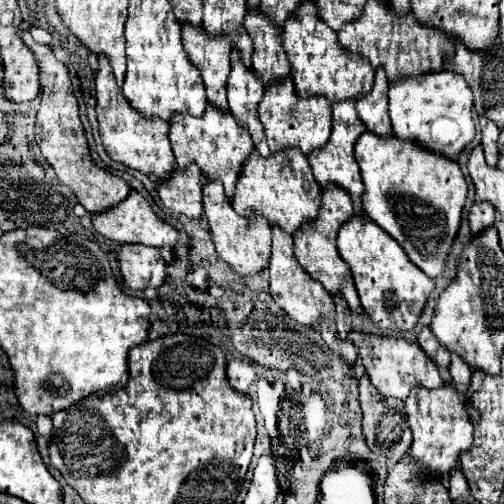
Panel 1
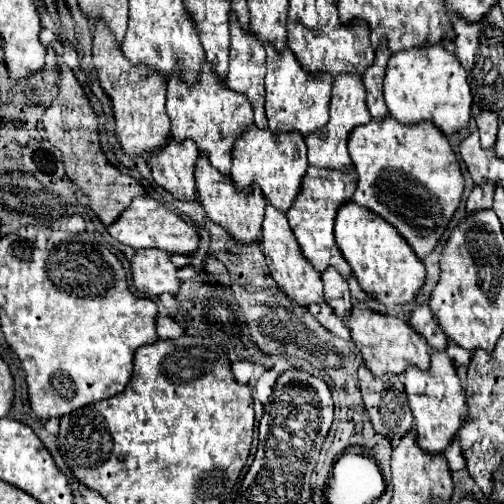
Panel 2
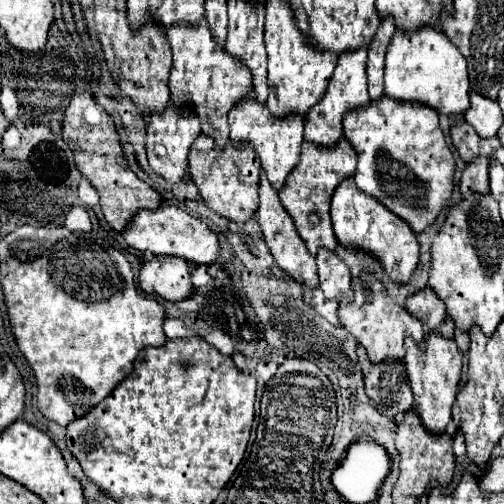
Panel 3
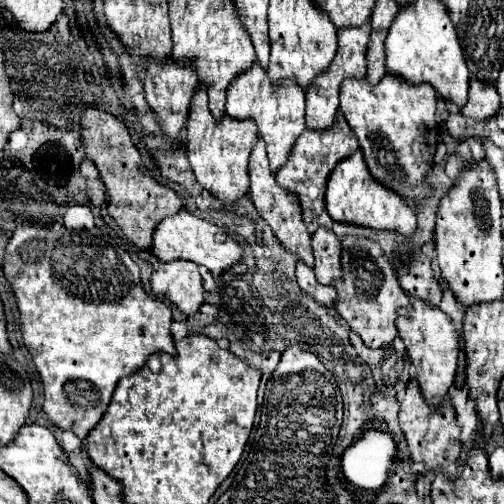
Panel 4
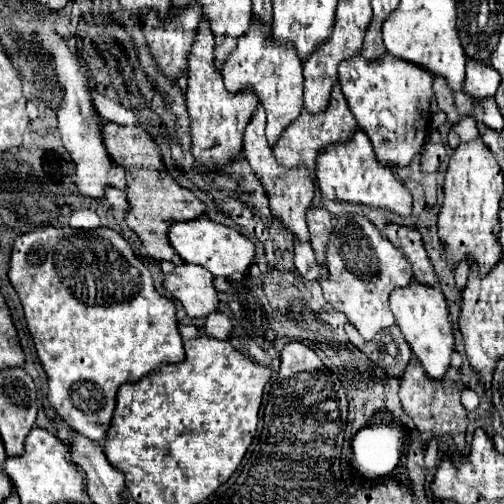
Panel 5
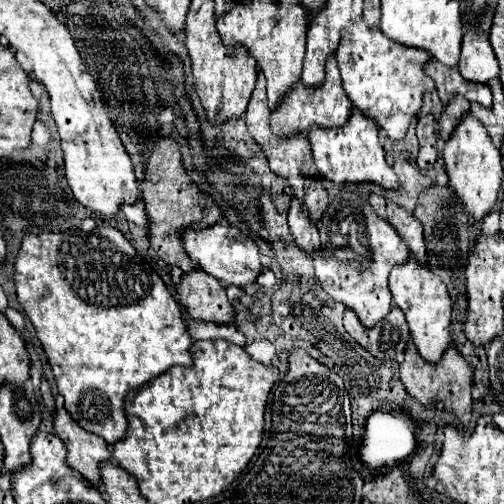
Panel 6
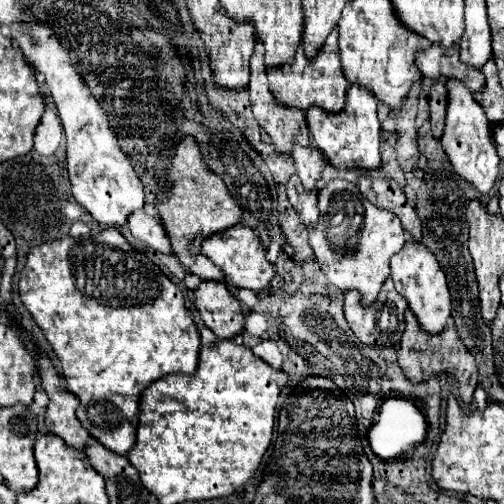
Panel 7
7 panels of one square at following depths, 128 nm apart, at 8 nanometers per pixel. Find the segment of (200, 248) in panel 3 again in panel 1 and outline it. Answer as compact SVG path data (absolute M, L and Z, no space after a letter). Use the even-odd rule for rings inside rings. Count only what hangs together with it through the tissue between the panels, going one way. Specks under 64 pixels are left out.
M136 190L130 192L130 196L120 202L118 206L102 212L102 214L94 214L92 216L92 224L96 228L96 232L100 232L102 236L106 236L108 240L114 240L118 244L144 244L144 246L154 246L154 248L162 248L162 246L170 246L174 248L178 238L180 238L180 232L164 222L148 204L148 200L138 194Z

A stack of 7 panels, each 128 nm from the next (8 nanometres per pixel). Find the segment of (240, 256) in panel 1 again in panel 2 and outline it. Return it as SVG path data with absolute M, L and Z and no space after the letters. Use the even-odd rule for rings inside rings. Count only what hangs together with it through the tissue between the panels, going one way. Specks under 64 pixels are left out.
M200 152L198 160L196 160L194 176L196 176L198 198L202 202L202 208L208 214L208 218L214 220L216 224L224 226L242 244L258 242L260 234L262 234L262 218L264 218L264 206L266 206L264 196L260 196L260 188L246 188L244 192L240 192L240 188L236 188L232 184L230 176L216 172L216 168L212 168L212 164L208 164L208 156L204 156L204 152Z

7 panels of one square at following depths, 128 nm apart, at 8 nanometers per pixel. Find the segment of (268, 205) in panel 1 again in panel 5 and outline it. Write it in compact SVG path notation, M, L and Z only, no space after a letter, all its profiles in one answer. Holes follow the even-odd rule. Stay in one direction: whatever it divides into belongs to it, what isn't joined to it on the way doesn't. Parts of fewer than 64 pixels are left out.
M252 16L248 32L240 36L240 40L236 42L236 52L232 52L232 56L228 56L228 60L224 62L222 76L230 92L240 90L242 86L250 86L258 94L258 100L264 104L268 114L266 136L270 146L274 146L282 130L298 118L304 102L302 100L302 82L304 82L302 64L300 64L300 56L292 52L292 44L276 44L272 34L270 36L264 34L264 22Z

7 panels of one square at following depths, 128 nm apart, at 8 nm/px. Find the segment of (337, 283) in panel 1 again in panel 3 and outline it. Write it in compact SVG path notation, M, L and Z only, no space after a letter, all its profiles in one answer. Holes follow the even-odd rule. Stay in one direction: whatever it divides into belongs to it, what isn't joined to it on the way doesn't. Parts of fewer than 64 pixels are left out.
M342 136L338 140L338 144L334 144L332 148L320 148L308 140L302 142L302 152L300 152L300 164L288 174L288 180L284 184L284 188L280 188L278 196L282 206L290 212L298 234L302 236L302 240L306 242L308 250L312 254L316 254L316 250L320 246L326 246L330 250L336 248L338 240L334 236L332 230L332 222L330 222L330 198L334 188L348 176L354 176L356 172L356 150L352 148L352 144L348 144L346 136ZM316 212L320 216L320 226L312 226L308 222L308 214Z

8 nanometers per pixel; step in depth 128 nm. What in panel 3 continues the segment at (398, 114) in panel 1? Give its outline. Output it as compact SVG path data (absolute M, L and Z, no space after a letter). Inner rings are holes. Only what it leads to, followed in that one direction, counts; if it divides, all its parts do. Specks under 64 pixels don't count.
M438 24L436 28L420 28L420 32L394 32L386 52L384 92L396 100L428 104L442 114L462 114L470 106L466 58Z

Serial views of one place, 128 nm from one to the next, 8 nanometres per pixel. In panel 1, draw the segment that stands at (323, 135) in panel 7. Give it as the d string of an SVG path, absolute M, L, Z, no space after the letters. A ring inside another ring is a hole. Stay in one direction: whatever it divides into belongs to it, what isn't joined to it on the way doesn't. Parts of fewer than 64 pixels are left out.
M354 214L338 232L338 252L352 270L362 308L380 328L408 332L414 328L426 298L434 290L434 280L424 276L416 264L404 256L404 250L376 222L364 214Z

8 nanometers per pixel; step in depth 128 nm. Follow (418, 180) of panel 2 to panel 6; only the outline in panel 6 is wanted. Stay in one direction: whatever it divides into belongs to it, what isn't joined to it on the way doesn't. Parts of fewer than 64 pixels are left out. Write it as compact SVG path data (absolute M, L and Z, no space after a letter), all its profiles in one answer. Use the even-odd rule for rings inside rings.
M362 18L356 20L356 24L348 24L336 50L348 98L358 110L374 118L392 140L400 140L406 134L410 120L422 104L422 94L434 88L434 80L422 70L428 58L428 52L416 52L416 48L400 48L400 44L392 44L380 28L366 26Z

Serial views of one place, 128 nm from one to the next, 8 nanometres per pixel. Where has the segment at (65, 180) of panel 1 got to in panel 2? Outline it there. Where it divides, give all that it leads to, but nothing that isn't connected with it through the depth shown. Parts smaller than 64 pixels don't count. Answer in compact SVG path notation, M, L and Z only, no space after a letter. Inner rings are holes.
M58 60L58 66L62 70L60 94L52 102L52 106L46 110L42 124L48 132L50 144L54 144L64 156L66 174L90 198L90 208L96 212L96 216L102 220L102 224L110 226L130 206L130 202L134 198L146 196L146 188L140 182L136 182L134 178L118 172L118 168L106 160L106 154L102 152L102 146L100 146L100 134L96 128L92 128L92 126L98 126L98 114L94 112L94 108L92 108L88 96L84 94L80 82L76 80L74 72L60 60Z

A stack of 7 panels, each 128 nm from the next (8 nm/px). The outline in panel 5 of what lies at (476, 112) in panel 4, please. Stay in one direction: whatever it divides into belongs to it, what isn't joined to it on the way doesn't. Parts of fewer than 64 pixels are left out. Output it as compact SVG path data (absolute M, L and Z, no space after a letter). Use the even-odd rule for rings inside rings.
M468 58L464 92L468 92L474 98L490 98L496 94L498 84L500 84L500 74L488 62Z

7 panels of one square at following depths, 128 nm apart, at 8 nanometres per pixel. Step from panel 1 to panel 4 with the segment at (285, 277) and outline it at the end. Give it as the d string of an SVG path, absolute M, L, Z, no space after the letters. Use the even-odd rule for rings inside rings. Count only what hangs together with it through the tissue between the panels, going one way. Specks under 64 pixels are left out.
M258 136L258 142L256 142L256 148L252 150L252 160L250 160L248 172L250 172L250 194L252 194L254 206L260 212L260 216L270 224L272 232L276 234L276 238L288 250L292 250L308 266L314 266L310 234L308 234L308 228L306 228L304 218L302 218L302 212L300 212L300 200L296 200L296 196L292 196L292 192L280 192L280 186L276 184L274 174L268 168L268 156L264 152L264 140L260 140L260 136Z

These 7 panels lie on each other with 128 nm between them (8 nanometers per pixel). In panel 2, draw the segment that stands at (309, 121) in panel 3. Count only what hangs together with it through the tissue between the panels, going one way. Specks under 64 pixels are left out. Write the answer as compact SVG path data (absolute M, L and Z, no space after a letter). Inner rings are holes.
M340 74L334 76L332 84L332 100L330 100L330 120L328 124L320 130L314 132L314 136L306 136L306 146L308 146L308 162L320 168L332 168L332 170L344 170L352 164L348 150L346 150L346 140L348 134L360 126L370 122L372 116L366 108L366 88L362 82L362 76L352 76L352 74Z

